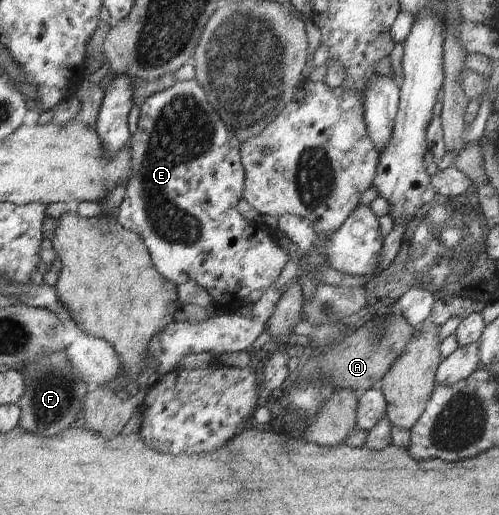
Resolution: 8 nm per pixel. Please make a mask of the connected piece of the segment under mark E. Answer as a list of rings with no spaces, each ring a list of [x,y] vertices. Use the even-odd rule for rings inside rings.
[[[183,81],[174,84],[169,89],[151,95],[143,107],[140,109],[140,117],[137,123],[137,130],[132,134],[130,145],[130,165],[129,177],[125,179],[125,198],[119,206],[119,214],[117,215],[117,223],[127,229],[133,231],[137,235],[149,251],[151,262],[159,274],[175,286],[180,285],[182,280],[189,279],[197,281],[197,283],[211,295],[211,298],[217,305],[222,303],[240,302],[244,304],[244,299],[252,291],[267,289],[274,286],[275,281],[280,276],[286,263],[290,259],[287,251],[279,245],[275,245],[269,230],[258,230],[253,227],[253,223],[247,221],[237,211],[237,203],[242,199],[243,183],[245,182],[245,171],[243,171],[240,159],[240,143],[235,139],[235,135],[223,125],[223,121],[215,112],[215,109],[207,103],[205,93],[196,81]],[[251,235],[255,235],[255,241],[247,241]]]

